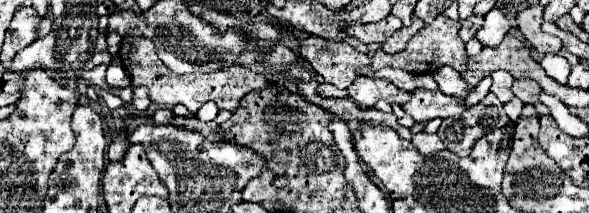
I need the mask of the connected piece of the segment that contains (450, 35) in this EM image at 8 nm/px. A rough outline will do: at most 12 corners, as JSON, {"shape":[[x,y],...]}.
{"shape":[[437,16],[399,54],[377,50],[373,68],[467,68],[459,22]]}

